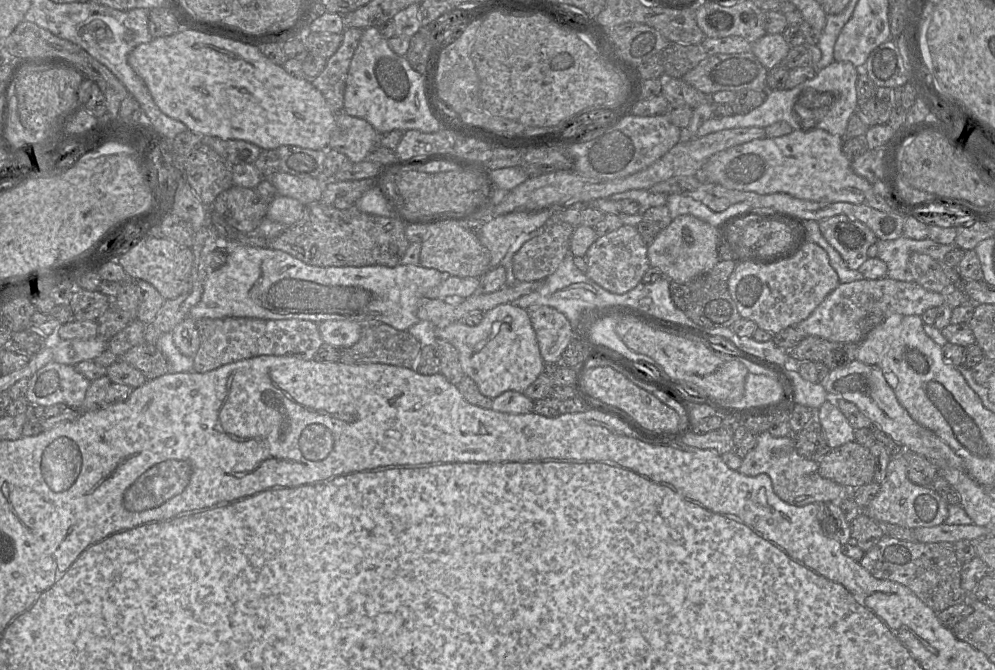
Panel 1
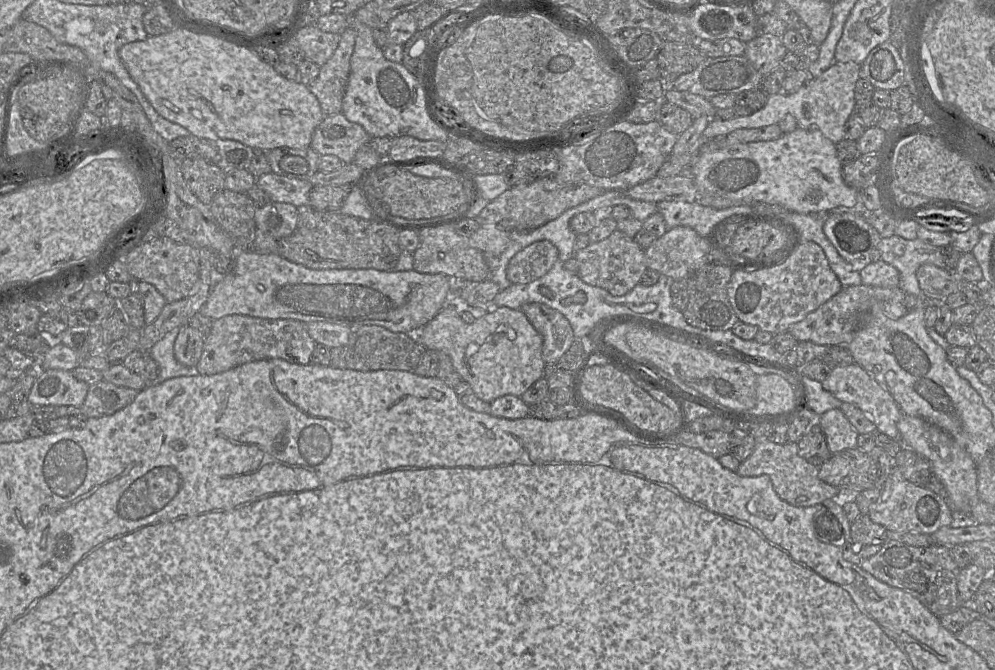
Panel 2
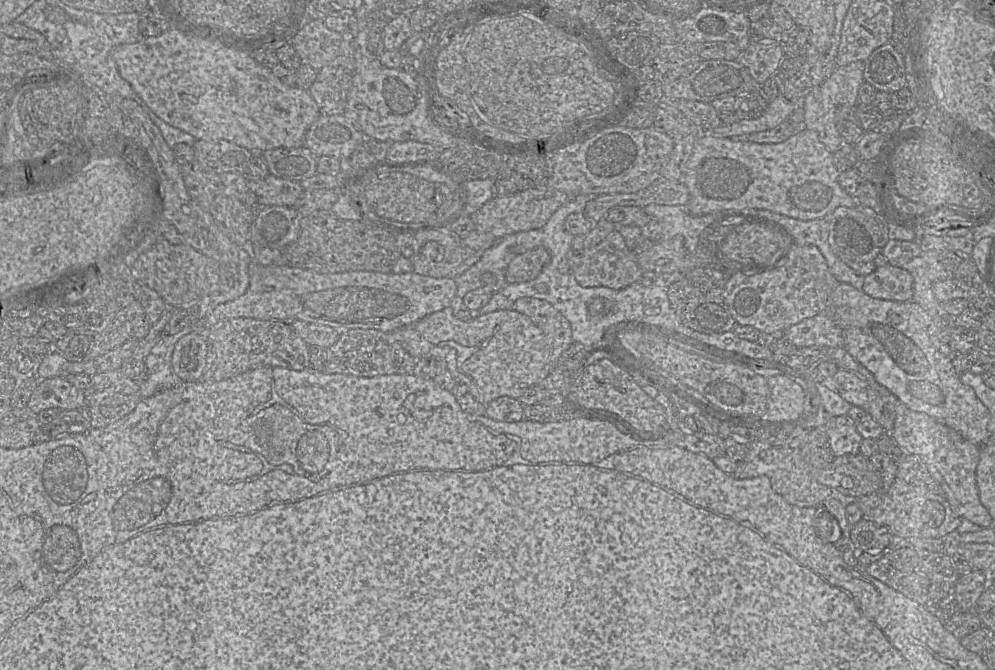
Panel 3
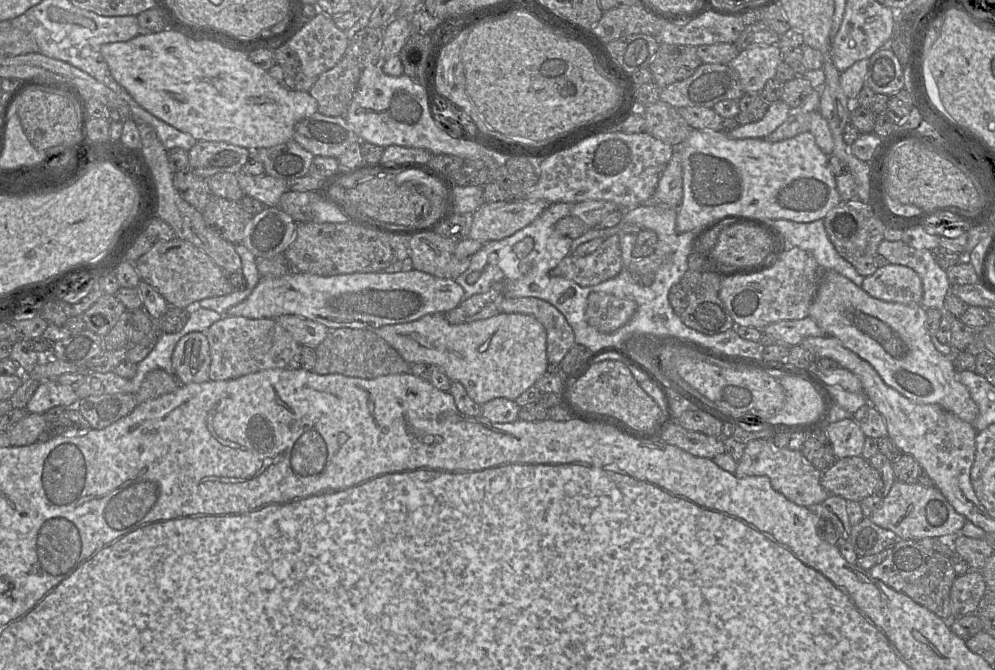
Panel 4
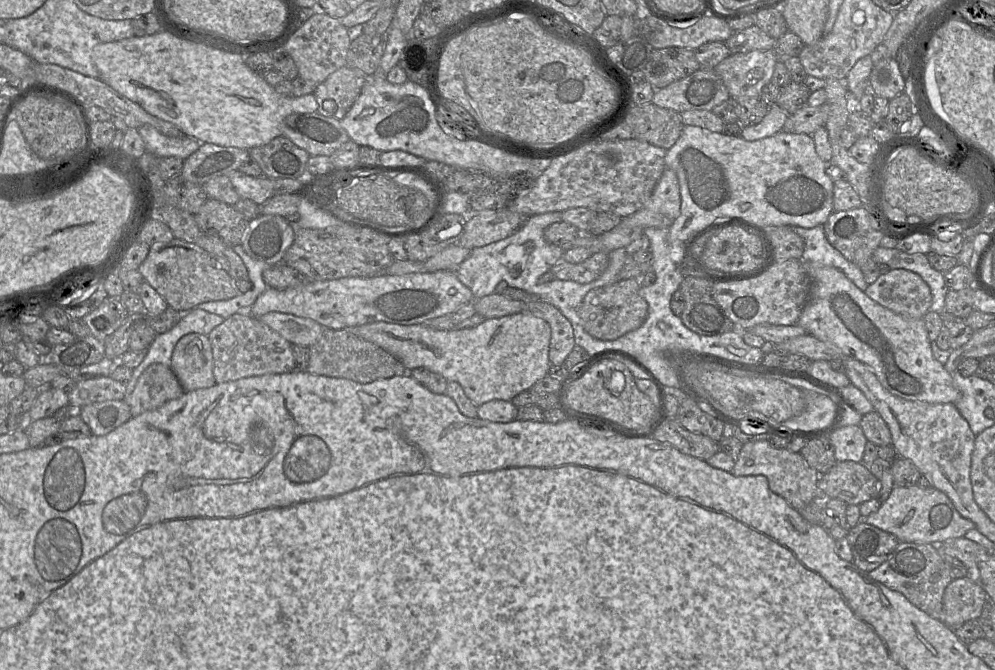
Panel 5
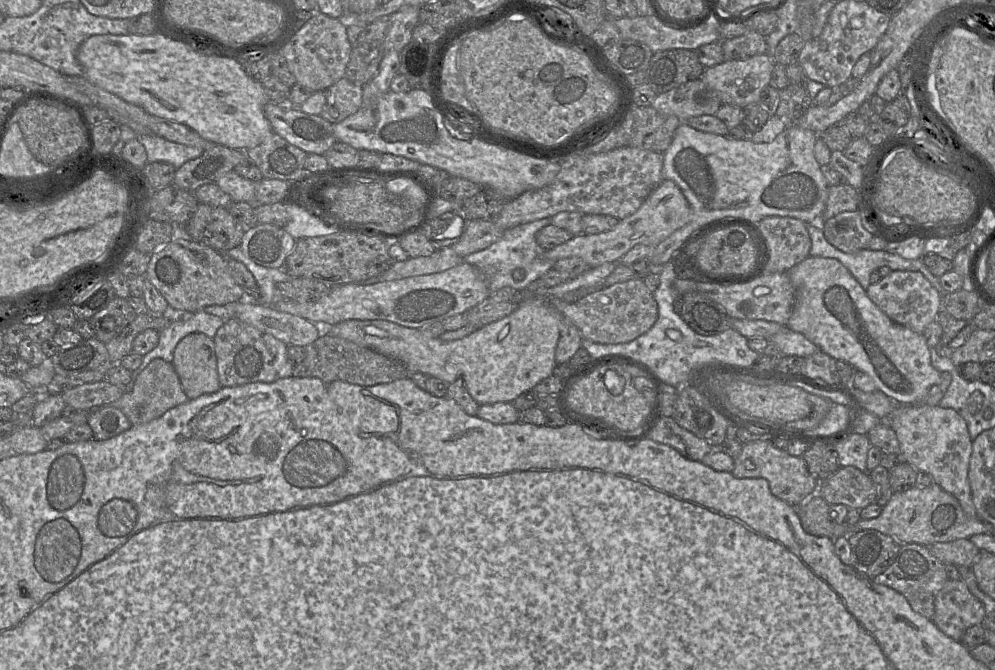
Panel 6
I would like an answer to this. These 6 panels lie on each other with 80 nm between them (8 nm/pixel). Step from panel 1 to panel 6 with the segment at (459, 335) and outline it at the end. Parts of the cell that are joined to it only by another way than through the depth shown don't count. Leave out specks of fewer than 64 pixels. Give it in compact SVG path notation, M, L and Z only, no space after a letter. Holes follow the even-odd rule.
M530 298L517 305L510 315L454 341L430 337L421 329L409 328L387 320L346 320L323 330L394 358L403 363L409 372L420 371L448 384L457 382L463 385L478 405L487 405L498 402L512 403L522 393L532 390L539 382L552 376L553 368L557 364L555 350L560 336L560 313L549 305L547 300Z

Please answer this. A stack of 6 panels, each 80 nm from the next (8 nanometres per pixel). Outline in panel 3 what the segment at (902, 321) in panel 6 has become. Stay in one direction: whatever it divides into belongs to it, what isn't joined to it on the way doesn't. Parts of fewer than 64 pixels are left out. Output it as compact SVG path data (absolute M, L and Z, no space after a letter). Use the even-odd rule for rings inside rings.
M887 263L864 276L862 290L874 298L903 302L912 300L913 283L907 270Z

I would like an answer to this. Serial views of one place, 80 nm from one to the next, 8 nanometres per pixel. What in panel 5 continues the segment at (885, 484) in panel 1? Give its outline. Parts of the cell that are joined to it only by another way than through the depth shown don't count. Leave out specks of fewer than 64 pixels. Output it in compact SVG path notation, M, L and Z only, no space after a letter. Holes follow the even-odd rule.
M894 486L879 510L861 520L894 535L899 542L942 544L964 537L976 525L961 516L949 497L934 487Z

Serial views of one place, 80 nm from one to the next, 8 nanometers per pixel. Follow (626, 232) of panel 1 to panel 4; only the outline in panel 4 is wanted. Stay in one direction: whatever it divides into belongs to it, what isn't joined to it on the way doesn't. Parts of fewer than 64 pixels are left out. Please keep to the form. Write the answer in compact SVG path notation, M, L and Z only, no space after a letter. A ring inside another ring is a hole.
M612 235L591 254L576 256L572 253L557 265L562 276L581 287L593 286L616 277L623 269L618 235Z

